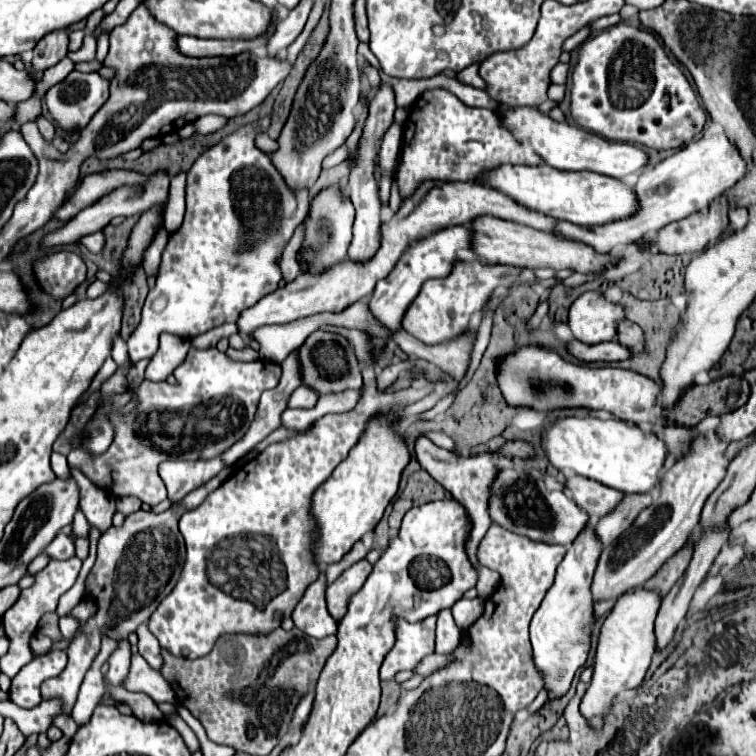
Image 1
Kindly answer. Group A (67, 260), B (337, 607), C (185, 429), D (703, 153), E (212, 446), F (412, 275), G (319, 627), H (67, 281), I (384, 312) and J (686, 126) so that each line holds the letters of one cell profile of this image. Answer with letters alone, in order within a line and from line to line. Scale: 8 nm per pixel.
A H
B
C E
D
F I
G
J

